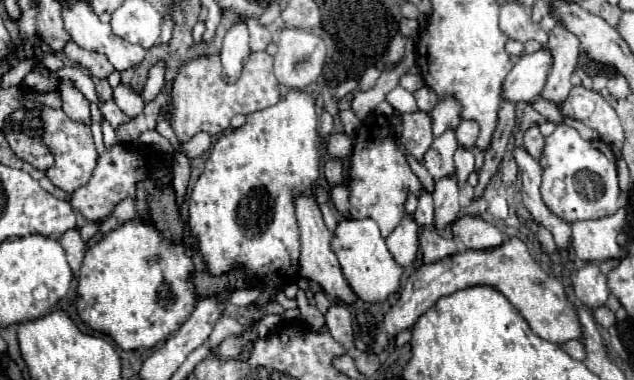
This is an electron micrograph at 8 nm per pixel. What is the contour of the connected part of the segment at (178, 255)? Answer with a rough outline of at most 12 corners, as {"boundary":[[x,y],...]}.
{"boundary":[[131,219],[85,251],[77,313],[153,349],[203,299],[193,259]]}

